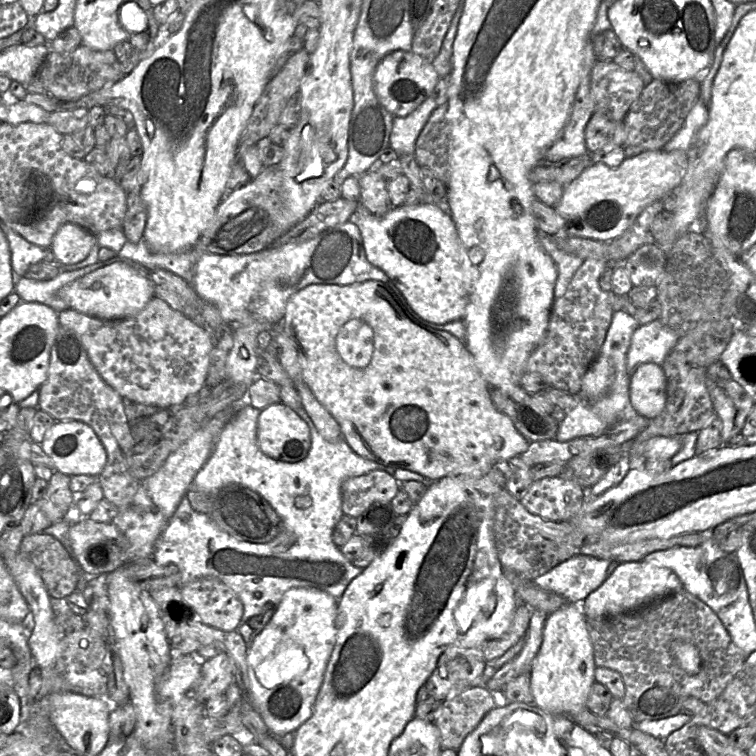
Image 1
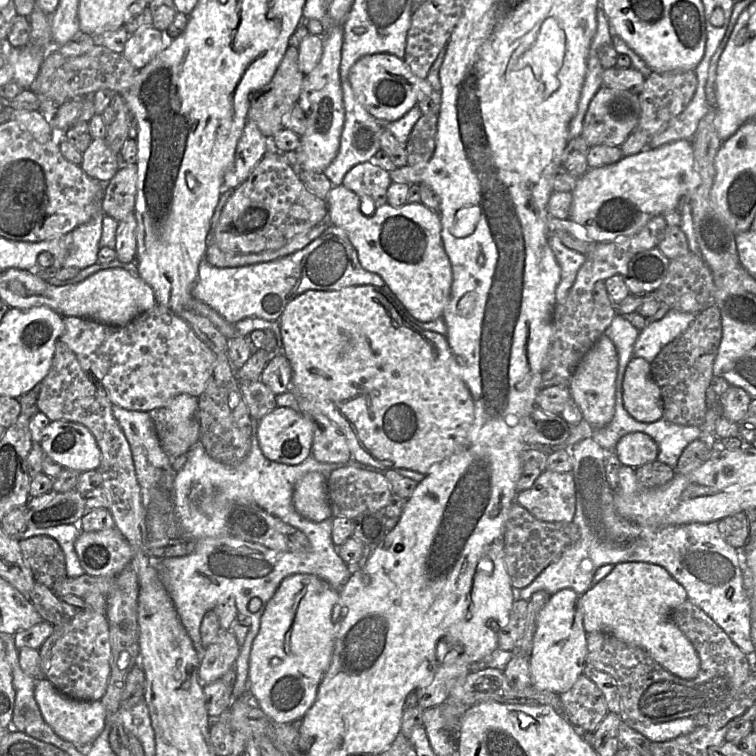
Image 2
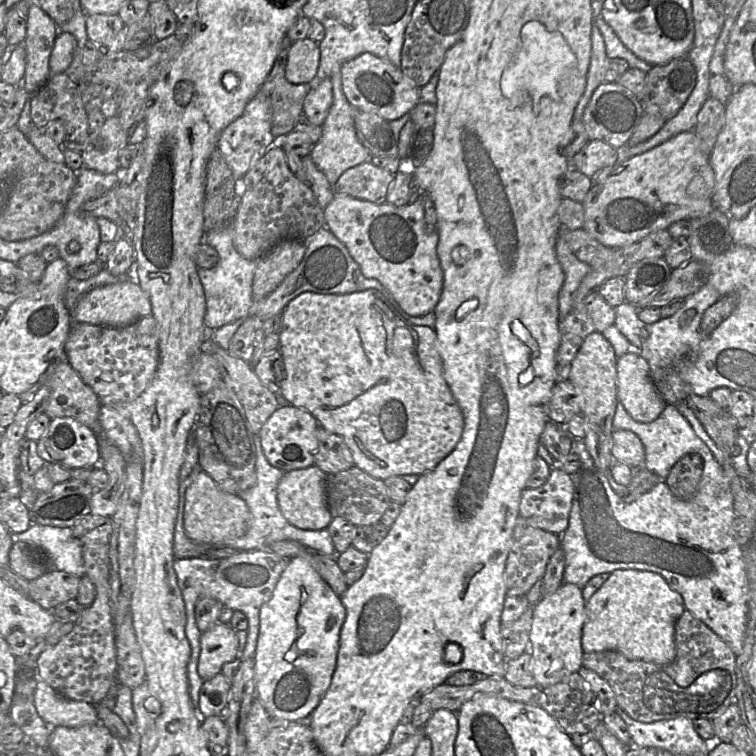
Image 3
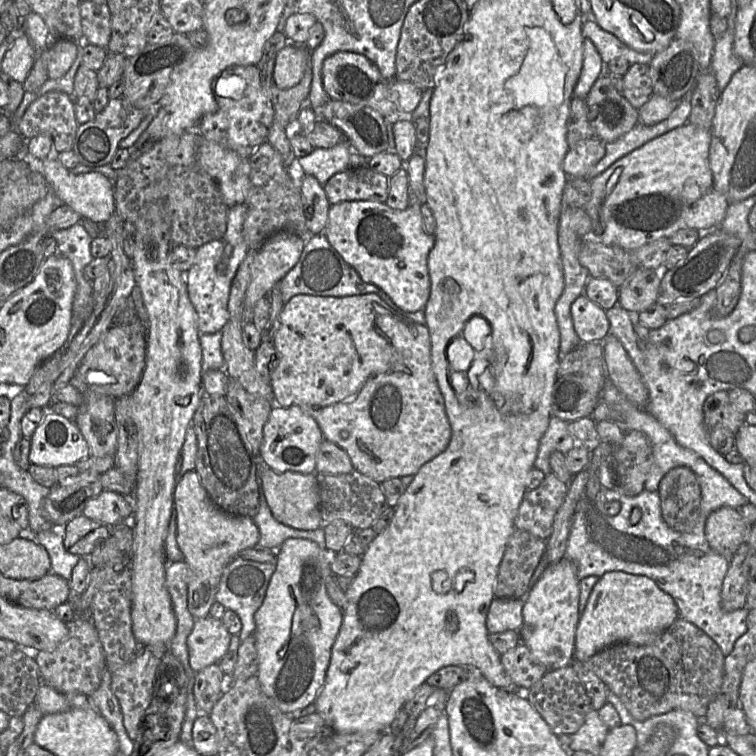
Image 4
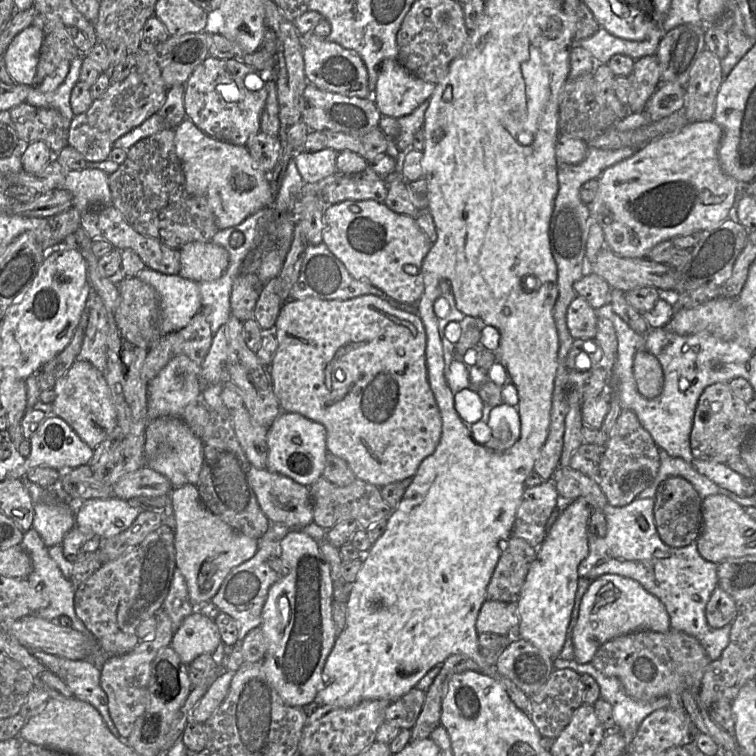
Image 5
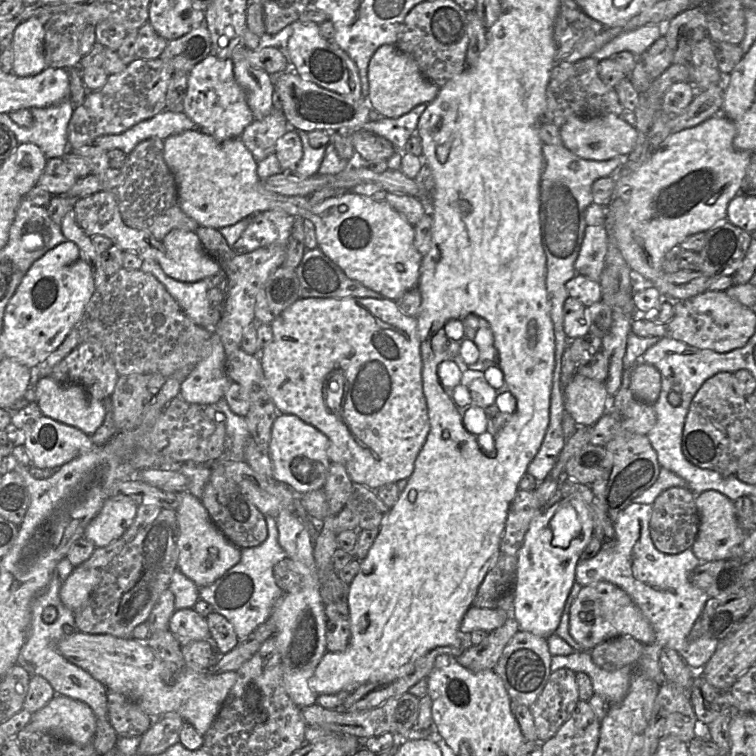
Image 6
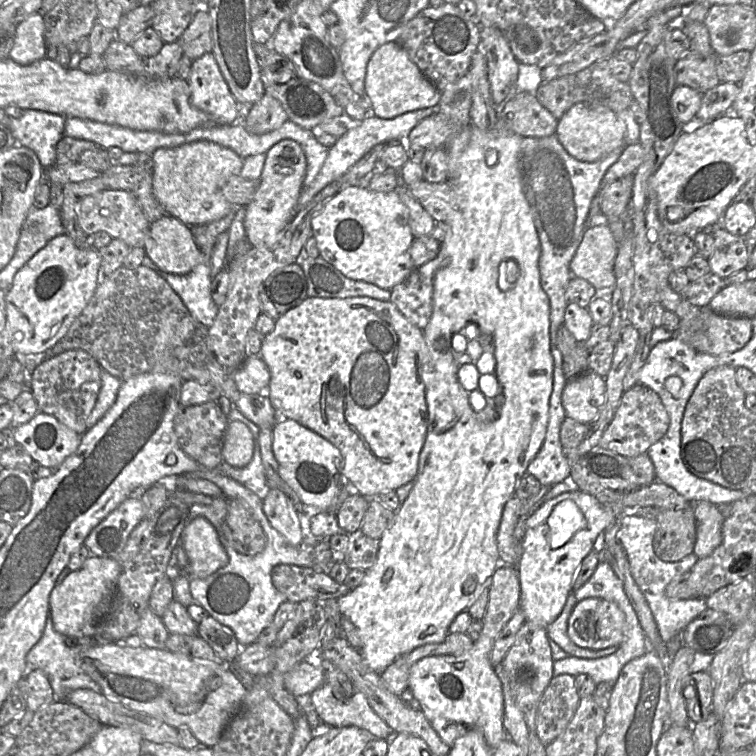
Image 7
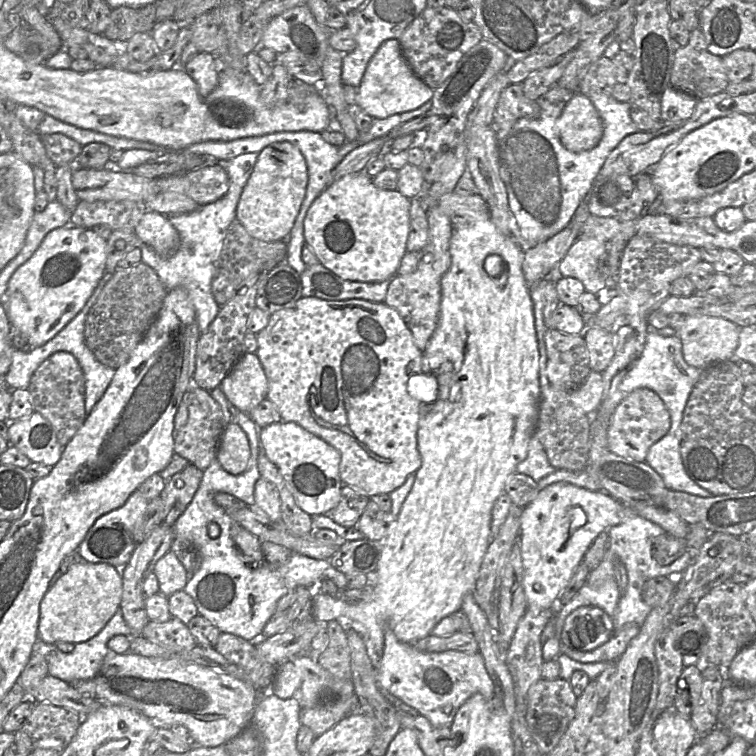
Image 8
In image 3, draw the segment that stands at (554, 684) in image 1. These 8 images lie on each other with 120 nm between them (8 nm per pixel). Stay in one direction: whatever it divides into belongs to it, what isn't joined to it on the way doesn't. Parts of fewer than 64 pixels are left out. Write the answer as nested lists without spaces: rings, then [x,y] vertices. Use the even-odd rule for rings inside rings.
[[[561,583],[553,593],[543,595],[531,606],[525,652],[530,655],[530,669],[536,687],[543,689],[550,686],[577,672],[582,665],[581,633],[585,620],[585,603],[579,586]]]

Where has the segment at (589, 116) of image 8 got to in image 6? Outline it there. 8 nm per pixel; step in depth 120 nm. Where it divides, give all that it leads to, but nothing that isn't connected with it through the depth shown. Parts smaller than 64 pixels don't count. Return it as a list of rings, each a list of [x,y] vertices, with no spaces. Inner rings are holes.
[[[613,113],[591,117],[570,117],[560,128],[563,146],[580,158],[604,161],[614,157],[626,157],[637,142],[637,129],[621,116]]]

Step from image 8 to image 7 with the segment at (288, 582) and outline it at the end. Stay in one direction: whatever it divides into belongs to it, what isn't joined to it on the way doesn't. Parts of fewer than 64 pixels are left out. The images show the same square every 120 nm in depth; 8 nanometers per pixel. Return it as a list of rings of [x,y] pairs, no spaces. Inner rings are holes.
[[[217,469],[210,470],[211,472],[191,473],[194,476],[187,477],[209,480],[221,489],[223,496],[213,498],[214,500],[208,506],[199,505],[199,512],[204,514],[206,519],[218,532],[229,561],[227,565],[206,578],[189,578],[186,573],[180,573],[173,577],[174,600],[185,607],[192,602],[200,604],[210,616],[214,617],[221,624],[228,626],[233,631],[238,644],[244,647],[254,643],[260,632],[271,625],[276,610],[281,603],[287,600],[286,596],[272,583],[271,572],[273,567],[278,564],[312,567],[312,548],[290,545],[287,540],[270,525],[263,511],[262,500],[259,496],[237,481],[226,479]],[[229,498],[240,501],[261,525],[265,534],[266,543],[260,553],[253,556],[241,554],[234,548],[232,549],[231,545],[224,538],[221,528],[226,517],[227,499]]]

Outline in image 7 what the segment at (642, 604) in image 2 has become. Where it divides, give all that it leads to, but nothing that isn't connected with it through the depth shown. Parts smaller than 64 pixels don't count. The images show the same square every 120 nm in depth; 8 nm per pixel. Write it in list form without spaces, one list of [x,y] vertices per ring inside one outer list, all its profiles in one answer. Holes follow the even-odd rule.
[[[585,598],[573,607],[567,634],[575,645],[599,650],[619,646],[625,626],[625,615],[616,603],[603,598]]]

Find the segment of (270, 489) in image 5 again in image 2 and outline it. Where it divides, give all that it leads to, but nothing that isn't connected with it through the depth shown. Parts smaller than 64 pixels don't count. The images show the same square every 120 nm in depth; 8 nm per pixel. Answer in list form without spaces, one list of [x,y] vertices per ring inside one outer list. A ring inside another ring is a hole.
[[[309,472],[296,482],[292,501],[296,511],[310,521],[322,522],[333,517],[327,477],[319,472]]]

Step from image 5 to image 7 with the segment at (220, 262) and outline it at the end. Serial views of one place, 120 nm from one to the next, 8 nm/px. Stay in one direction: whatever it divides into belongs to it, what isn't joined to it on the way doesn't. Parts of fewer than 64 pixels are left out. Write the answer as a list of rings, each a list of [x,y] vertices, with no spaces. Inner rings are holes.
[[[171,215],[150,224],[144,249],[162,271],[171,274],[187,274],[203,261],[191,227]]]

